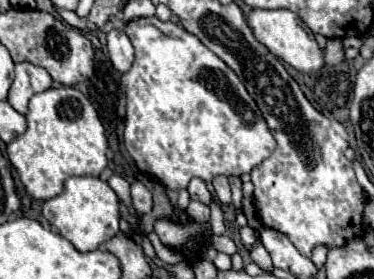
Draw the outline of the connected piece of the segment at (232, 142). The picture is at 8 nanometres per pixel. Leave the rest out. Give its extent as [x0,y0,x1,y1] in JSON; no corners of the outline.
[122,17,276,191]

